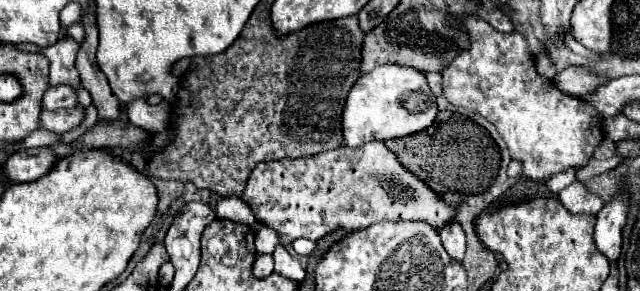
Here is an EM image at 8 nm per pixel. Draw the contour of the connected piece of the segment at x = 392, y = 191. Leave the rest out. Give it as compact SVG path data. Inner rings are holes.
M368 142L358 148L340 146L296 160L262 162L252 170L242 200L252 208L258 222L278 232L282 246L292 244L296 238L318 242L338 228L356 232L382 220L424 220L440 230L456 218L456 210L406 170L384 142Z

